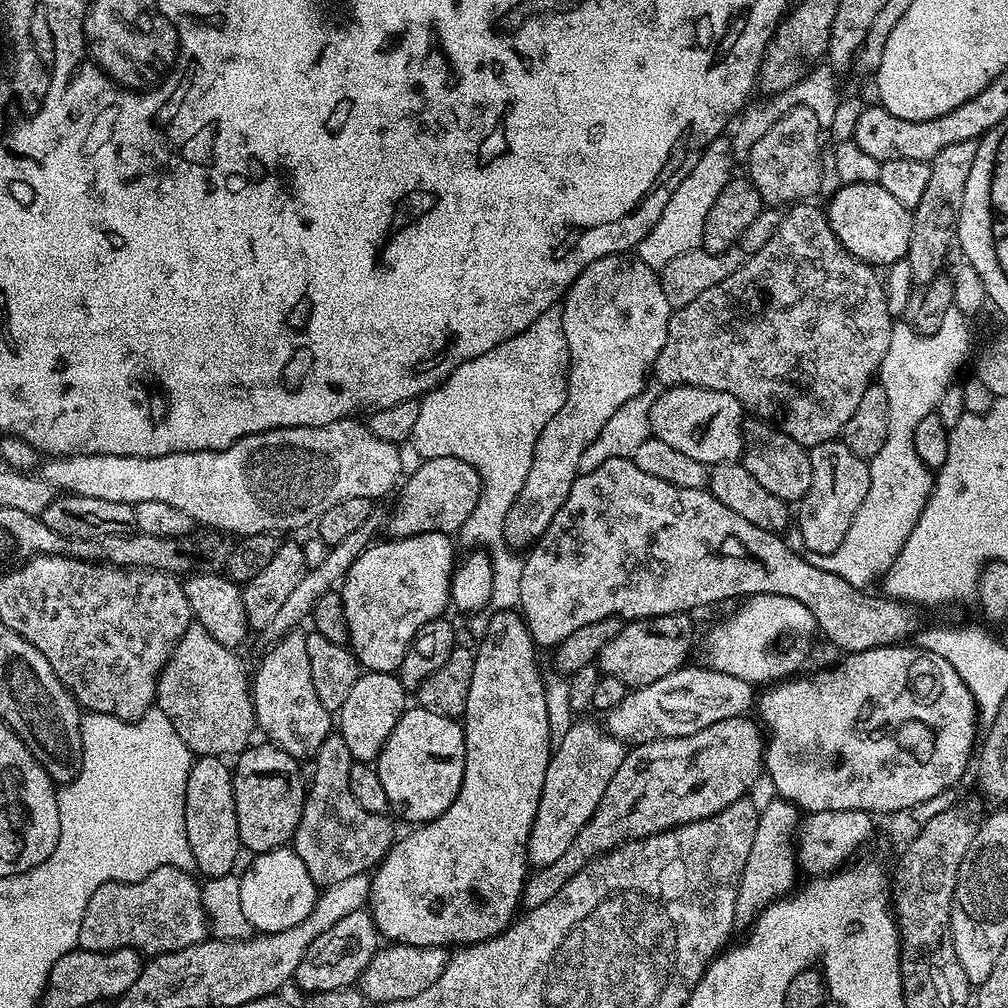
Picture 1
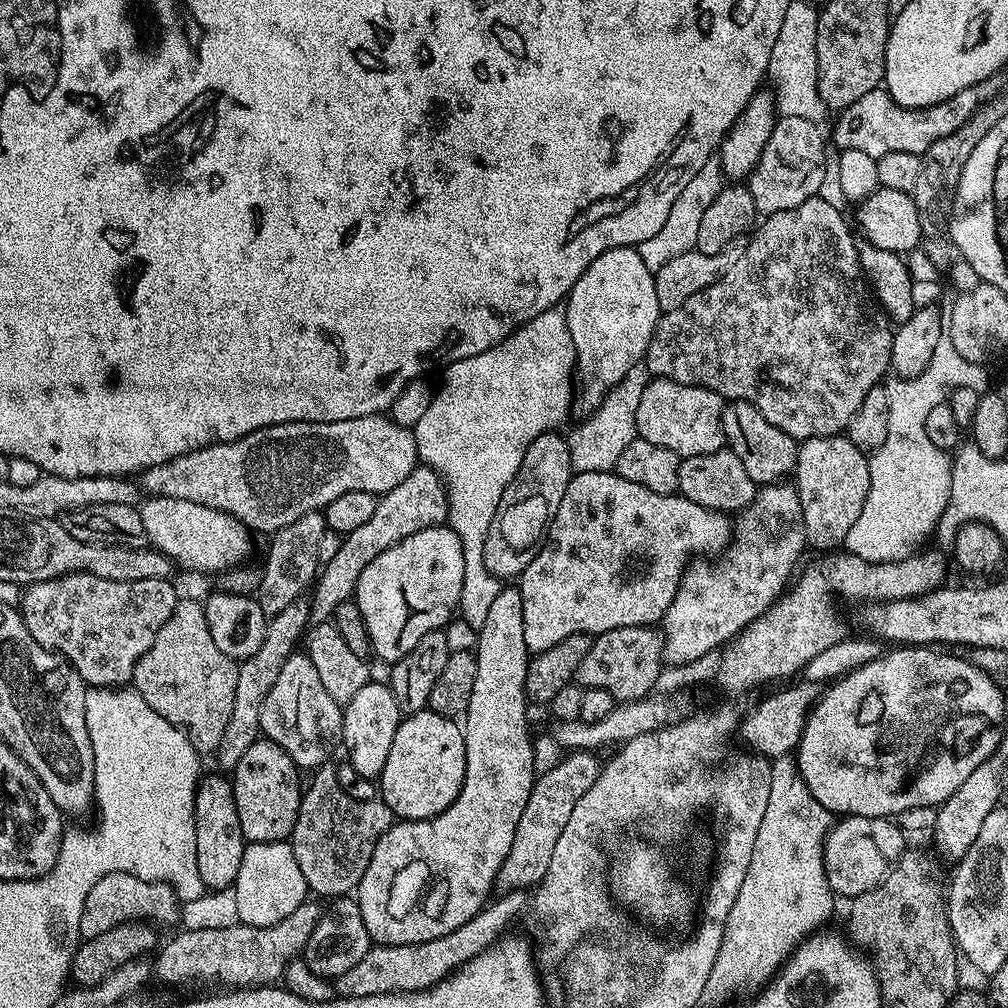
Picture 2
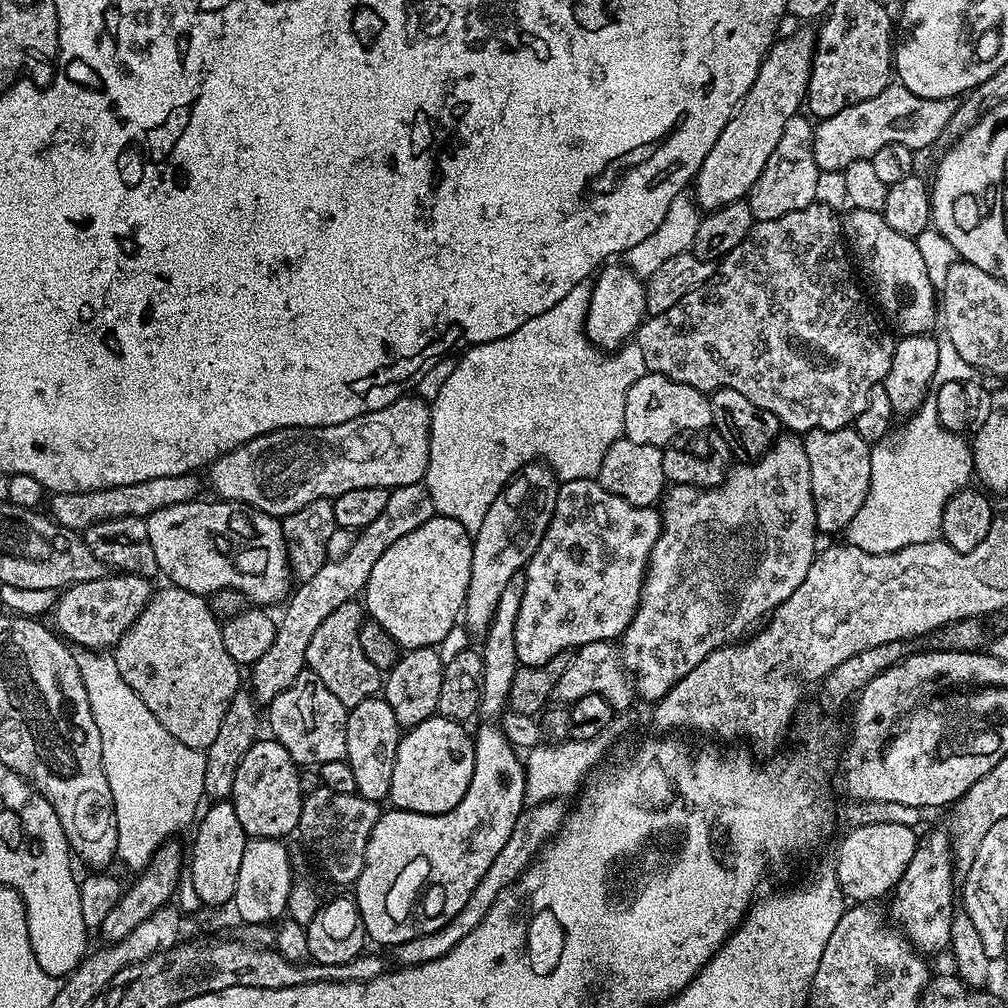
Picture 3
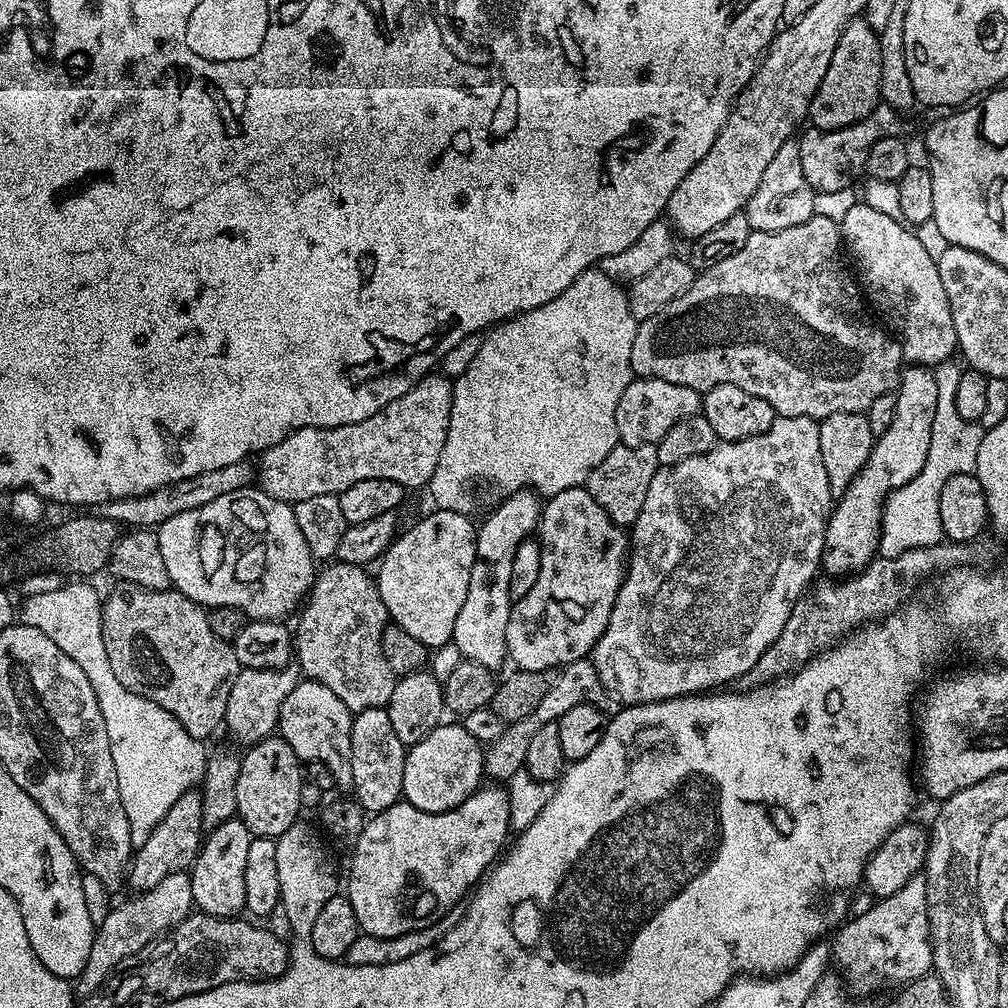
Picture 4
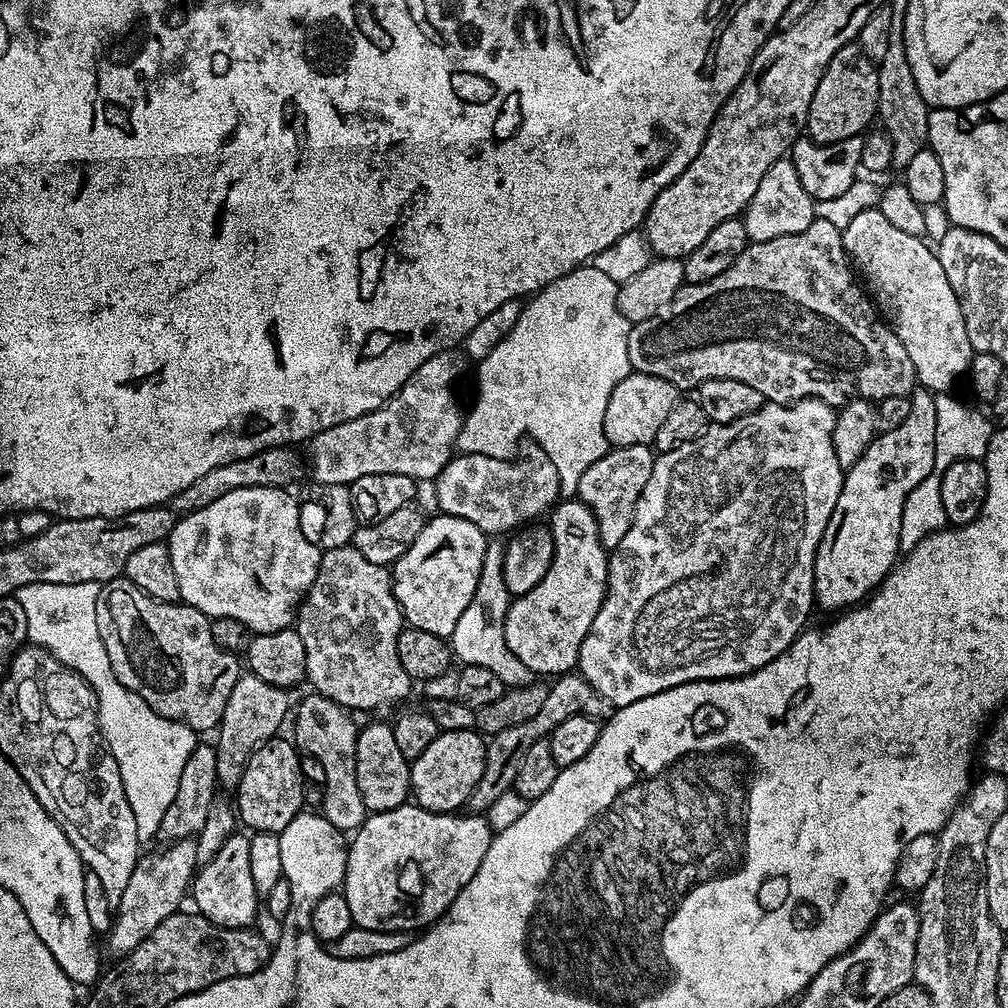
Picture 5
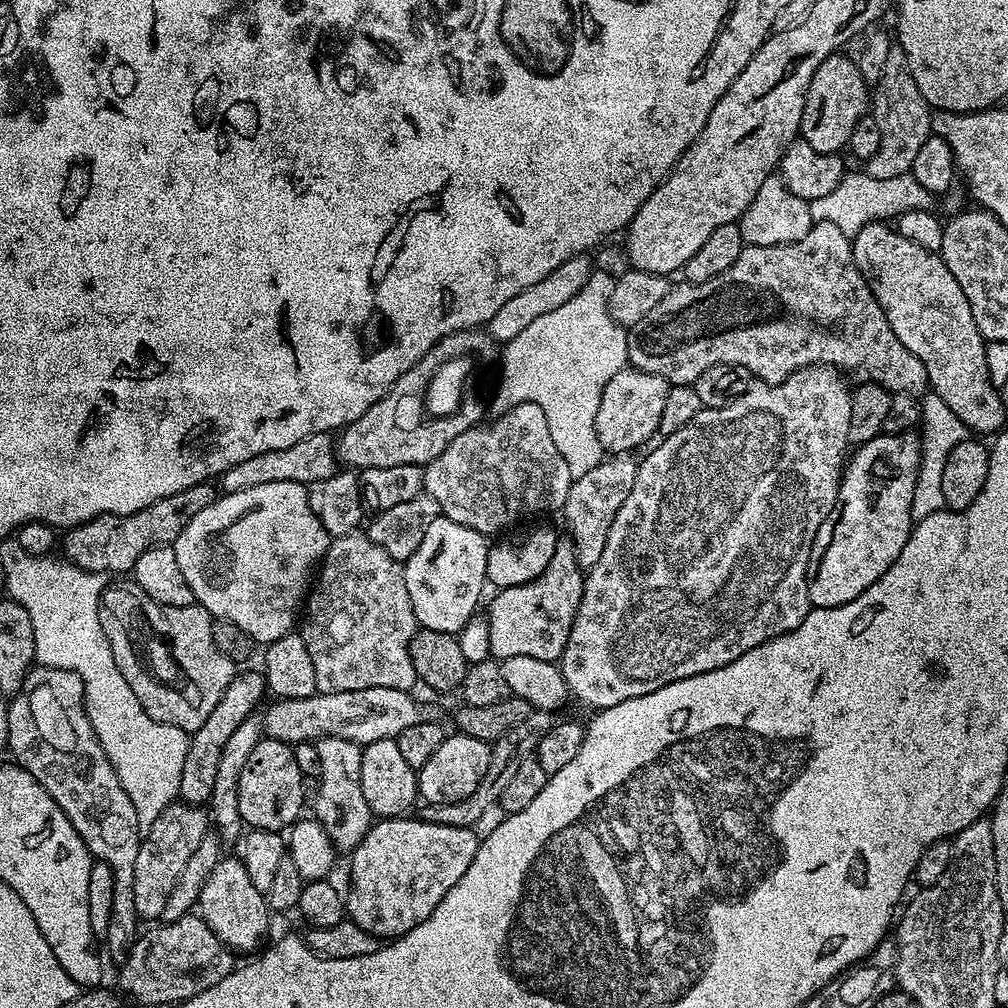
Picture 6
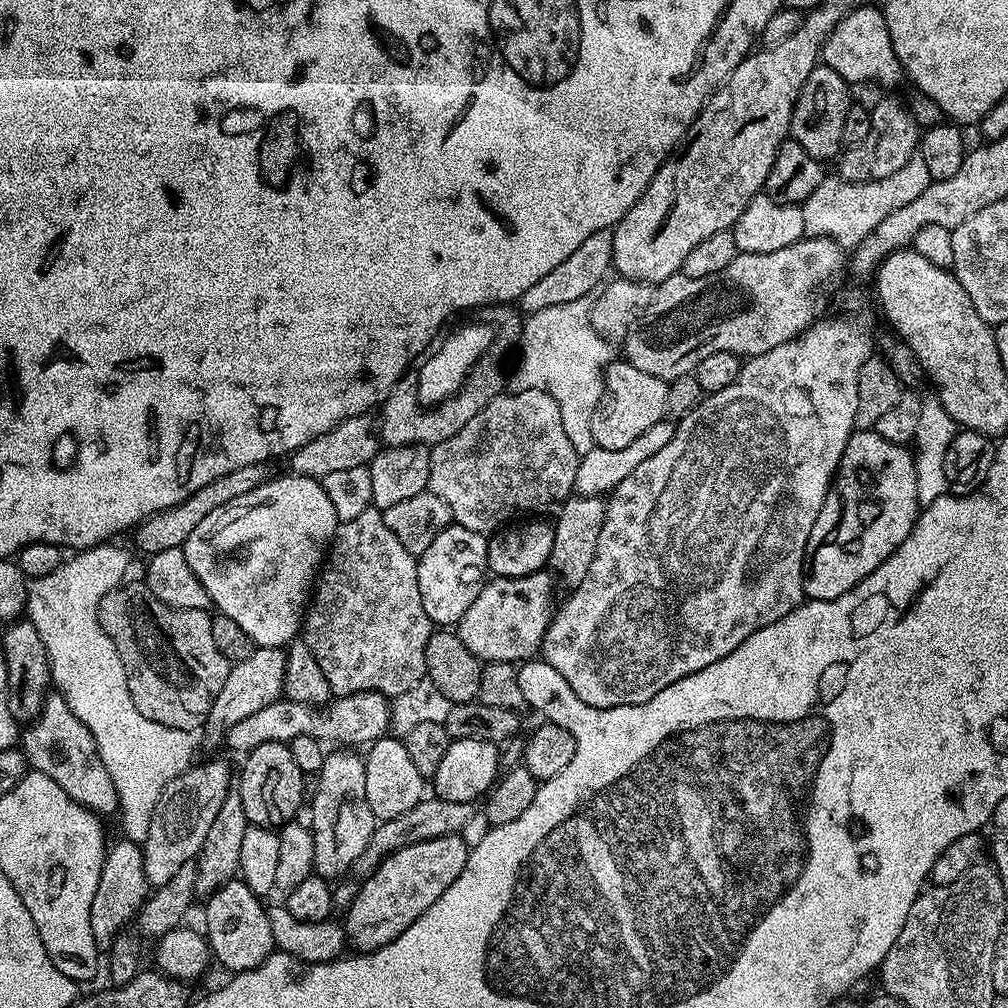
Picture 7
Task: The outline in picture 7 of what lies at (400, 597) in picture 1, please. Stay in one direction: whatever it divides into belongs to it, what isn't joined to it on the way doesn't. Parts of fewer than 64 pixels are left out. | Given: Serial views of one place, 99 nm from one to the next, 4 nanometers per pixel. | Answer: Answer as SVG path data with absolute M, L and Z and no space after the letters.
M453 523L444 528L430 542L430 547L416 561L418 590L422 590L422 606L436 626L459 625L462 614L470 610L470 602L478 598L489 575L486 562L488 536L482 532L466 530L461 524Z

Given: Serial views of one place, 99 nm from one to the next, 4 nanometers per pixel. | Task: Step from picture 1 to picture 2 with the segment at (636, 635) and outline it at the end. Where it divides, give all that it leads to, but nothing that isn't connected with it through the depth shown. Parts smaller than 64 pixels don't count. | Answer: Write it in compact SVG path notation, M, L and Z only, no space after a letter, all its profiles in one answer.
M622 626L618 630L606 630L593 639L590 650L586 650L586 658L578 665L575 683L581 688L601 688L610 693L617 702L643 700L651 693L662 668L665 667L664 634L656 626Z

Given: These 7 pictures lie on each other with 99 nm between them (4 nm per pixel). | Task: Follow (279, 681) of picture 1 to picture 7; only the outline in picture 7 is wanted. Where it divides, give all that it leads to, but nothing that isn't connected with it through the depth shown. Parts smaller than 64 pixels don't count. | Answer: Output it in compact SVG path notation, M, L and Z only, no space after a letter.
M332 750L324 757L324 765L318 773L318 794L311 797L312 820L310 827L314 838L314 872L329 882L339 881L352 871L352 864L366 850L366 842L370 842L370 834L374 834L377 826L376 815L366 802L366 774L363 759L352 750Z

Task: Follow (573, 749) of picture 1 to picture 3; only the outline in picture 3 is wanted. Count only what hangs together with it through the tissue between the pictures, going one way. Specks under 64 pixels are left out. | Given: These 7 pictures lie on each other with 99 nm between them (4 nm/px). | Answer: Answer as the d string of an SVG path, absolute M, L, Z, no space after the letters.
M548 800L544 804L525 807L518 822L514 822L514 830L510 830L510 838L506 838L506 846L502 846L498 858L494 858L494 862L490 862L490 870L486 870L482 882L478 882L478 886L474 886L474 894L470 894L466 906L462 906L462 910L458 914L454 914L454 918L450 918L450 922L446 922L446 926L434 930L434 934L422 934L418 938L410 938L410 942L395 945L394 952L396 952L397 960L395 963L406 968L413 968L419 964L434 962L450 950L454 950L454 946L458 946L458 942L462 942L462 938L466 938L466 934L470 934L470 930L474 930L474 926L478 926L478 922L482 922L482 918L486 918L486 914L490 910L490 906L494 906L498 894L502 894L515 880L519 880L521 874L540 855L540 849L545 847L556 835L557 830L564 823L566 815L566 808L563 808L562 805L560 800Z

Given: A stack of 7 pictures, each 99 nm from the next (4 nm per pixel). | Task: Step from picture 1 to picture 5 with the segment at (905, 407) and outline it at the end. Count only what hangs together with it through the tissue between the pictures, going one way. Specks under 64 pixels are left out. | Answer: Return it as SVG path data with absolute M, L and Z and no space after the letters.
M937 392L934 395L934 411L935 411L935 429L934 429L934 471L926 474L926 478L922 478L922 482L918 482L918 486L914 486L914 490L910 490L910 494L906 498L906 506L902 506L902 528L900 530L900 547L904 550L910 550L914 546L918 546L918 542L922 542L922 538L926 538L930 534L940 531L941 528L948 524L946 518L946 510L942 510L942 472L959 460L983 460L988 453L988 443L992 440L994 424L991 424L982 413L976 408L971 408L968 404L963 404L956 397L956 394L946 392Z

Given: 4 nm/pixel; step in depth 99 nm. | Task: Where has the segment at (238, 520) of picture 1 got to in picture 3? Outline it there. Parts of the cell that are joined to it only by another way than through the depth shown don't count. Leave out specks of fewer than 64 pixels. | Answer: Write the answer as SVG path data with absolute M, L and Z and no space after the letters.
M405 394L382 410L362 414L350 422L325 428L279 428L254 438L212 461L208 480L217 497L237 504L247 504L277 518L294 514L315 500L333 501L346 490L362 490L362 486L401 488L423 481L430 458L431 407L415 394Z

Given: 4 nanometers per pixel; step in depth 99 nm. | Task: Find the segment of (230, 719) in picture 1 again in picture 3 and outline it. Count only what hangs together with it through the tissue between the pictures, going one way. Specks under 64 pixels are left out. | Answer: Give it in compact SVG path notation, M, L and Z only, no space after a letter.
M167 586L161 590L153 591L140 617L132 623L130 630L114 645L114 655L118 674L146 702L146 710L166 726L166 730L178 742L191 748L207 750L210 742L218 734L222 726L222 718L226 718L226 710L234 698L234 694L241 691L240 672L241 665L226 654L226 646L222 646L222 624L210 610L205 597L194 594L185 588Z

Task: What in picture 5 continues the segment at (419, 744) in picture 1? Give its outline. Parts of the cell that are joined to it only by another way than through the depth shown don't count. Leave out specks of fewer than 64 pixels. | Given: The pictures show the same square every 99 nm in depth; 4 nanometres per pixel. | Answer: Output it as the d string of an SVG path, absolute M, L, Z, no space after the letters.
M471 728L441 731L438 738L430 742L430 747L423 754L418 754L416 760L411 761L411 799L428 812L452 814L463 809L472 797L474 786L478 786L478 778L482 778L487 753L488 745L479 731Z

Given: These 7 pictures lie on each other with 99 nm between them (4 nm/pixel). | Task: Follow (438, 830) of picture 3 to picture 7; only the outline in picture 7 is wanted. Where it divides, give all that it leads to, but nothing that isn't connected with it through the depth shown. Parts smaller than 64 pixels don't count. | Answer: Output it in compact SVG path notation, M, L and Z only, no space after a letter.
M463 835L443 836L442 838L430 838L422 842L414 842L414 846L406 846L397 852L391 852L384 861L376 867L374 874L370 874L367 880L363 881L354 898L354 902L346 909L345 920L342 920L342 927L346 933L346 940L349 945L352 944L357 953L367 954L376 952L382 946L394 942L409 928L462 874L462 866L466 866L466 858L469 854L469 846L464 841Z

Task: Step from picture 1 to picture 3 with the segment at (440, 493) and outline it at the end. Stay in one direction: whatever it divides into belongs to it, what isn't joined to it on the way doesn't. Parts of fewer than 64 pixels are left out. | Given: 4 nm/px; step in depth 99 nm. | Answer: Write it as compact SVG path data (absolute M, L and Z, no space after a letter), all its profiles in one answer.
M423 483L391 489L386 510L382 510L382 514L378 514L378 518L370 522L370 526L362 529L353 539L350 550L342 558L327 560L322 570L314 574L314 578L299 581L295 585L294 591L283 605L284 617L279 617L270 650L266 650L266 654L262 654L262 658L258 658L258 662L250 666L250 691L261 705L271 704L273 698L282 694L282 690L286 690L295 682L298 674L305 671L306 650L310 646L310 638L314 638L314 630L318 630L318 626L322 626L322 622L330 618L330 614L334 614L338 606L356 600L363 593L368 585L370 570L374 570L374 562L378 562L378 558L382 558L382 554L386 554L386 550L390 550L390 546L398 542L398 538L410 534L410 530L418 530L422 522L435 515L436 507Z

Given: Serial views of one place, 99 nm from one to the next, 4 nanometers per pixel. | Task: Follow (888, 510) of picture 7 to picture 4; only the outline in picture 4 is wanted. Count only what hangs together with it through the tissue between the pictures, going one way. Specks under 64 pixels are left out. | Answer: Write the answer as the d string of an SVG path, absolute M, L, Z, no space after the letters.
M908 366L900 373L900 383L894 393L896 405L894 406L894 422L890 422L886 434L875 437L870 458L862 466L862 470L850 482L850 486L839 493L834 507L826 520L824 529L824 554L822 568L829 577L843 578L855 574L877 555L880 547L880 519L884 513L884 502L891 492L901 488L919 474L926 462L926 454L930 450L930 430L934 422L934 410L938 410L938 382L936 373L928 366Z

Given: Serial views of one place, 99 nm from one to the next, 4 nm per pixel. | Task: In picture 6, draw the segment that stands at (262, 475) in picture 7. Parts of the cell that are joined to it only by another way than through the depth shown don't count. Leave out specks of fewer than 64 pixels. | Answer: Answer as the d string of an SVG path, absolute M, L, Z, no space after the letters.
M205 482L195 484L186 490L178 490L178 494L170 494L166 498L162 498L158 502L150 502L150 506L146 506L142 510L138 510L134 514L126 514L125 516L96 516L92 520L87 520L84 524L77 524L75 528L67 529L65 538L62 540L62 548L64 544L63 555L67 557L73 564L77 564L79 568L85 568L91 572L103 572L111 574L111 572L131 573L132 568L138 562L138 558L142 558L142 554L146 554L146 550L150 550L154 546L172 546L175 545L178 534L182 534L182 530L186 530L186 522L190 522L190 518L194 518L194 514L206 510L206 506L210 506L216 501L218 488L215 483Z

